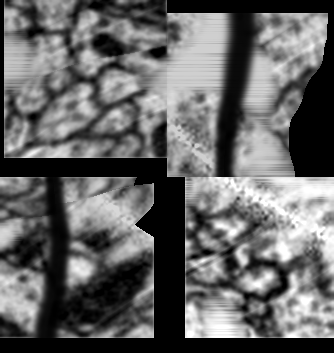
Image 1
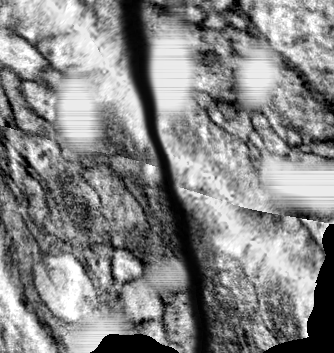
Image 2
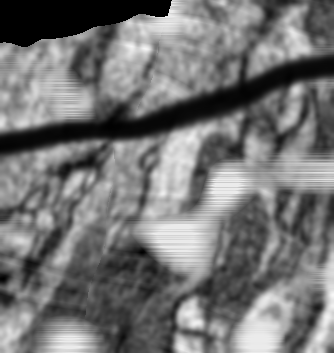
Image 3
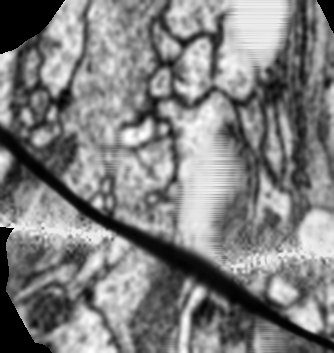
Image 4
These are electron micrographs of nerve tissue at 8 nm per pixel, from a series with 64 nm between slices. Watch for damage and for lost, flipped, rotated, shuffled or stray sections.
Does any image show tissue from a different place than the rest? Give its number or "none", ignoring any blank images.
1

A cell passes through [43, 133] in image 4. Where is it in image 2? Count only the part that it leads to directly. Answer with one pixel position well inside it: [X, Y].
[241, 42]

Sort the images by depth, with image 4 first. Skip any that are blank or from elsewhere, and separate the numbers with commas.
4, 3, 2

